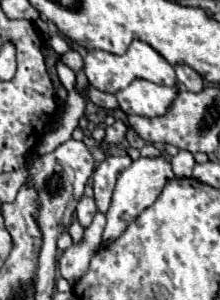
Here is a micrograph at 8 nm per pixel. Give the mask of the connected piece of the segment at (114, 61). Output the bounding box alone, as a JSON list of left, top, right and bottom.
[84,41,176,93]

